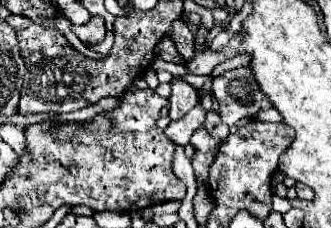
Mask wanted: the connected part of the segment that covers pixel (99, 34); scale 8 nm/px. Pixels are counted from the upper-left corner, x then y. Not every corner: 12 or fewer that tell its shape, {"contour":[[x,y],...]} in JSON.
{"contour":[[103,17],[73,25],[73,33],[93,47],[105,39]]}

